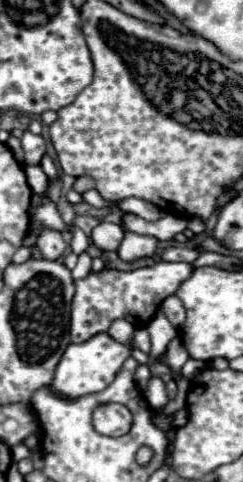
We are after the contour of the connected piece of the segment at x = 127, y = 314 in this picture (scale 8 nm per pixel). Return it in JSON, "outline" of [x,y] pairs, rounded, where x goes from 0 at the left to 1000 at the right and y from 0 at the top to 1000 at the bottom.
{"outline":[[[654,539],[638,552],[564,556],[539,564],[490,560],[416,560],[407,568],[374,564],[358,577],[309,581],[309,614],[292,631],[288,701],[292,710],[325,714],[366,705],[407,689],[440,689],[465,664],[514,660],[547,676],[597,680],[638,656],[663,627],[720,610],[753,581],[786,573],[802,556],[770,544],[679,544]]]}

